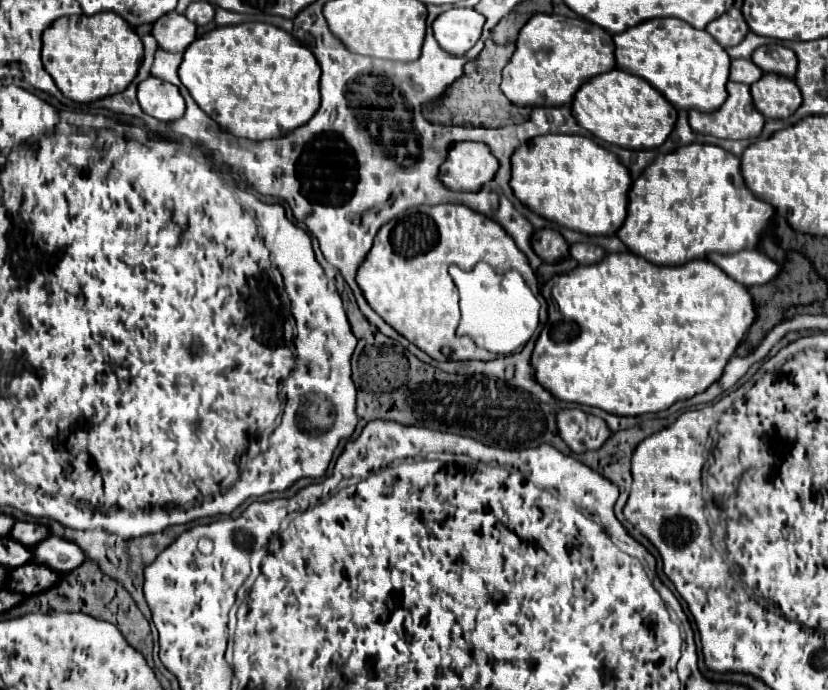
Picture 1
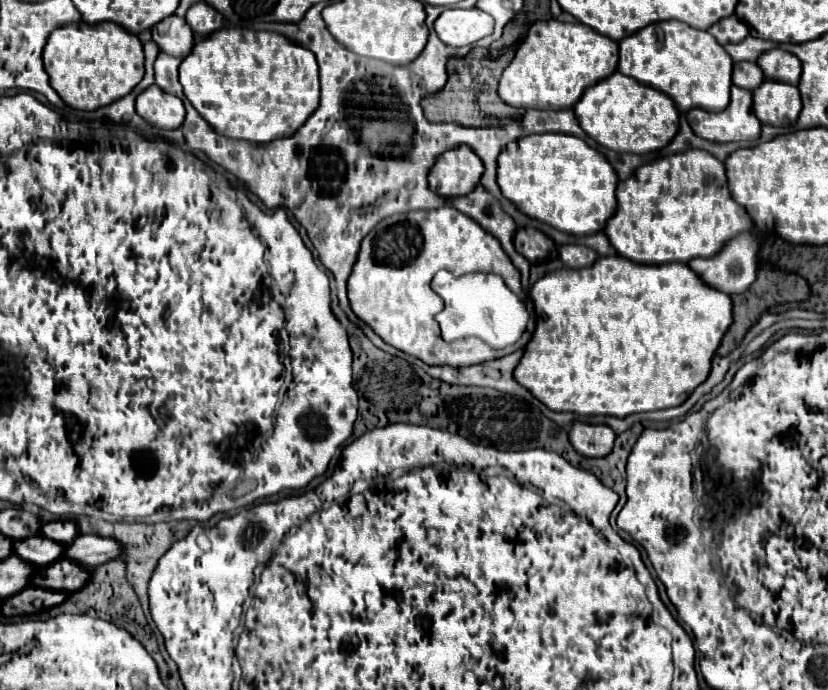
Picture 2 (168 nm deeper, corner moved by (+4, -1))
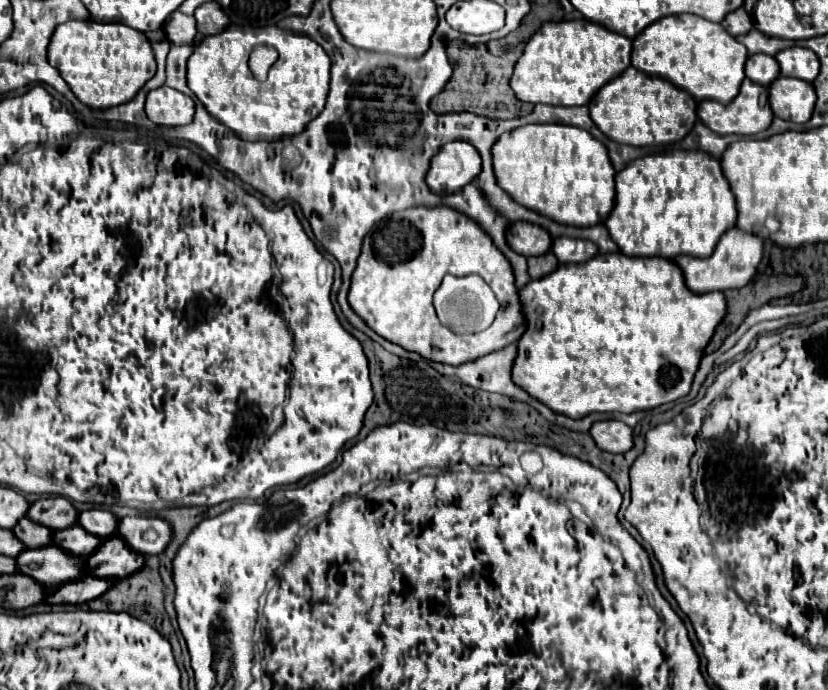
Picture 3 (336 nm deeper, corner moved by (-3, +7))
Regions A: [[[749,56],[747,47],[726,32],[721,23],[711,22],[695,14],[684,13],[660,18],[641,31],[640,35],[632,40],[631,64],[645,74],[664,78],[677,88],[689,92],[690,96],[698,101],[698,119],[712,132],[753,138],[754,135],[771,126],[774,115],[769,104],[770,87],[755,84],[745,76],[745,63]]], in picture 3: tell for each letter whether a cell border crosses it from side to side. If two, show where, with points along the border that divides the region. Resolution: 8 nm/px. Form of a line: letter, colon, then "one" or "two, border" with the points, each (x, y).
A: two, border (745, 77), (736, 95), (729, 103), (723, 104), (715, 99), (702, 99), (698, 101)

